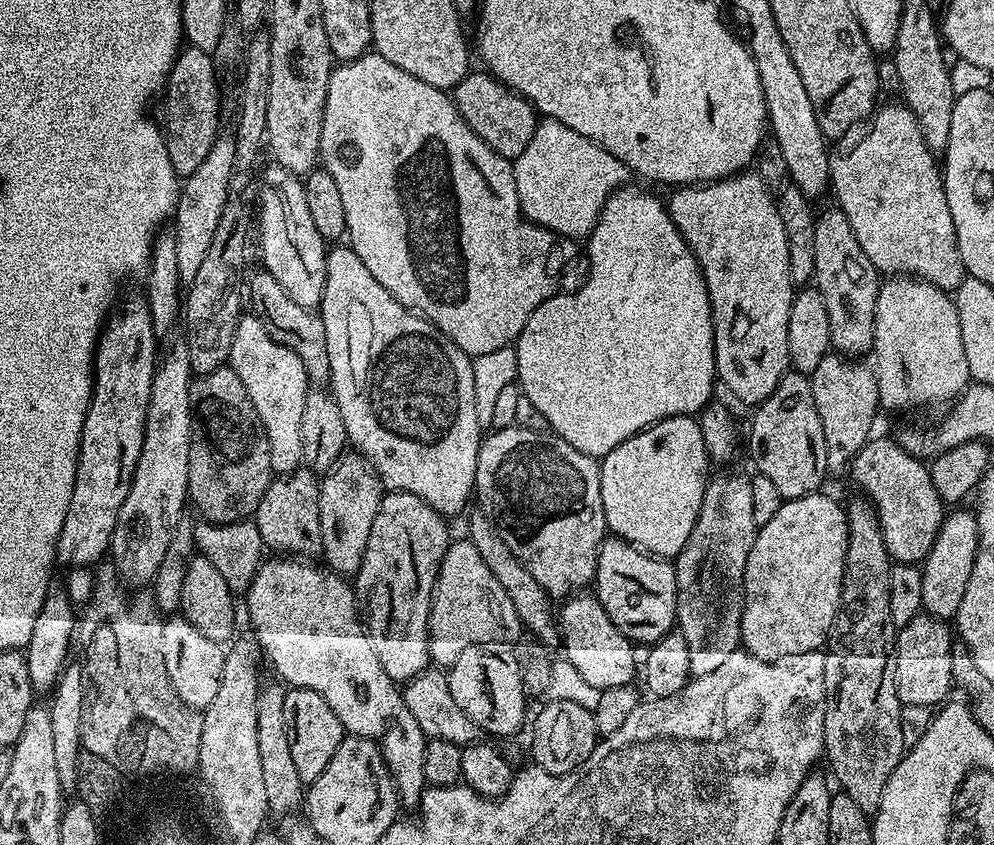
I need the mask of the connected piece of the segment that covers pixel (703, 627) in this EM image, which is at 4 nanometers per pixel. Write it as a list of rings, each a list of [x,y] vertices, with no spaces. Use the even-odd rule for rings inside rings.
[[[736,472],[713,475],[706,486],[702,510],[698,510],[694,530],[690,530],[686,546],[682,546],[682,550],[674,558],[678,586],[676,622],[678,631],[686,642],[686,650],[690,650],[690,670],[693,677],[711,674],[717,666],[722,666],[722,662],[726,662],[726,658],[730,658],[730,654],[734,654],[741,647],[746,558],[750,558],[750,546],[754,546],[757,531],[751,479],[747,475],[739,476]]]

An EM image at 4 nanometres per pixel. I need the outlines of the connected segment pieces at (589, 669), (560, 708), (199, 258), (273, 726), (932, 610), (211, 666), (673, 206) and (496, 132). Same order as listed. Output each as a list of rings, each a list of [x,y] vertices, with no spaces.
[[[573,594],[561,604],[564,605],[559,605],[558,623],[563,655],[573,664],[574,669],[582,674],[591,686],[601,690],[632,684],[635,676],[636,679],[638,676],[637,649],[632,641],[620,633],[618,626],[610,622],[610,614],[602,610],[600,599],[594,594]]]
[[[549,699],[546,704],[532,724],[533,761],[550,774],[567,776],[593,759],[598,743],[596,714],[575,702]]]
[[[222,134],[215,140],[210,153],[202,166],[195,171],[195,174],[185,179],[181,187],[180,197],[177,200],[174,213],[175,226],[172,226],[172,233],[175,237],[177,247],[178,270],[181,283],[187,284],[194,280],[198,274],[198,267],[206,258],[206,251],[210,248],[211,239],[218,228],[218,221],[222,216],[222,210],[228,201],[231,192],[229,182],[236,167],[236,141],[233,135]]]
[[[265,683],[258,694],[258,759],[262,761],[262,783],[266,785],[269,809],[284,818],[301,811],[306,800],[306,786],[302,778],[298,778],[298,769],[290,754],[290,734],[286,730],[284,709],[286,688],[283,683],[275,683]]]
[[[952,510],[947,513],[942,522],[942,526],[938,532],[938,538],[934,540],[934,546],[928,552],[928,557],[922,562],[922,602],[924,603],[923,611],[929,616],[937,616],[945,622],[951,621],[958,614],[958,606],[962,606],[962,594],[966,594],[966,582],[970,582],[970,570],[974,570],[974,558],[978,550],[978,522],[976,521],[975,511],[956,512],[960,510]]]
[[[172,614],[165,619],[162,626],[162,658],[166,658],[170,682],[186,706],[203,710],[214,702],[225,655],[225,649],[217,641],[206,638],[206,634],[202,634],[202,630],[198,630],[198,626],[191,624],[182,614]]]
[[[752,170],[737,172],[735,176],[726,176],[723,180],[714,180],[699,186],[680,186],[673,192],[676,193],[670,198],[667,197],[666,200],[668,213],[674,226],[678,226],[682,238],[690,246],[690,250],[704,275],[706,290],[710,294],[714,346],[716,347],[716,374],[719,383],[730,386],[730,390],[734,390],[734,394],[738,394],[738,398],[742,398],[742,402],[746,402],[749,406],[759,406],[766,398],[770,398],[770,394],[774,394],[774,390],[780,385],[780,379],[790,368],[788,327],[790,326],[790,306],[794,295],[794,285],[790,274],[790,246],[786,238],[786,226],[782,226],[782,214],[778,214],[776,209],[774,192],[764,184],[761,176]]]
[[[487,70],[469,71],[458,86],[451,89],[452,101],[456,103],[456,108],[462,114],[462,118],[498,154],[502,154],[507,160],[515,161],[517,156],[526,150],[530,138],[534,138],[534,130],[538,123],[538,113],[532,107],[532,103],[527,98],[515,92],[512,88],[507,88],[501,80],[496,79]]]

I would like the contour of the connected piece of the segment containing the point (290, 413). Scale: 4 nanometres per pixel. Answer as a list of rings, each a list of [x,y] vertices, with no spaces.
[[[255,314],[241,315],[238,326],[234,330],[234,342],[230,346],[228,364],[242,378],[242,386],[246,386],[246,394],[250,394],[250,402],[254,402],[254,410],[262,418],[262,426],[266,430],[266,438],[270,442],[270,462],[276,474],[295,472],[301,467],[302,454],[302,410],[306,406],[306,394],[310,391],[310,381],[306,374],[306,366],[298,359],[298,354],[282,342],[278,342],[266,330],[266,326]]]

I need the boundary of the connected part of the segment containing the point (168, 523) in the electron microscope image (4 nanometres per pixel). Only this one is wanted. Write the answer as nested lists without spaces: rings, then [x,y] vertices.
[[[185,343],[174,345],[164,357],[161,357],[155,378],[152,379],[151,384],[151,402],[148,403],[147,412],[147,426],[144,427],[142,454],[139,456],[138,466],[134,470],[133,480],[130,482],[129,494],[126,495],[126,502],[122,503],[122,508],[118,512],[117,524],[114,526],[113,536],[110,545],[110,557],[116,565],[115,571],[118,573],[119,579],[128,586],[144,586],[144,583],[152,582],[156,579],[156,572],[162,566],[162,562],[167,556],[167,547],[170,546],[172,535],[175,528],[180,524],[180,521],[185,519],[186,512],[184,512],[184,504],[189,503],[188,499],[188,466],[189,466],[189,446],[192,441],[192,408],[189,406],[189,386],[192,381],[191,364],[189,362],[188,348]]]

